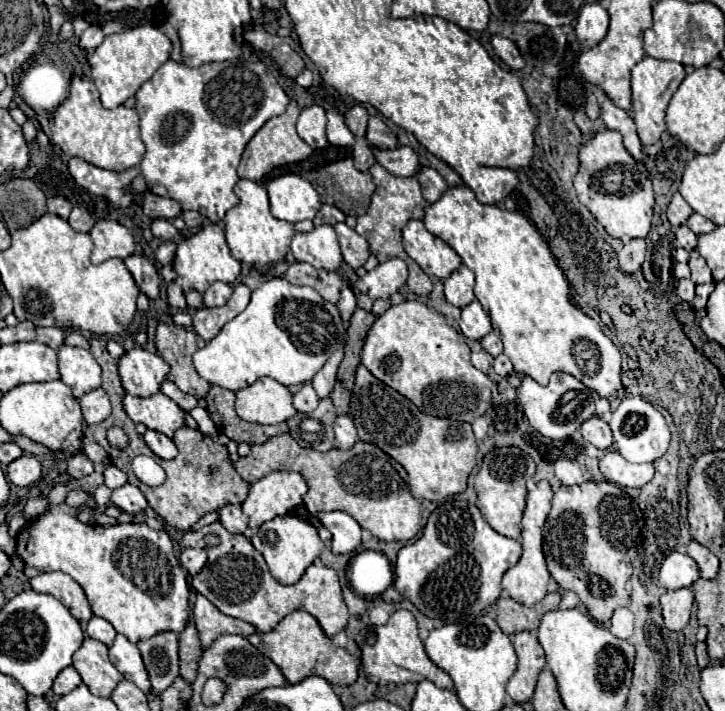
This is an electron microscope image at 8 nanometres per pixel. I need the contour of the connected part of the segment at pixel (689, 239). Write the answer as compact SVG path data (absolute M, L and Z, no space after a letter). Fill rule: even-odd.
M678 226L676 228L676 242L678 246L682 246L684 250L692 252L696 248L696 234L688 228L688 226Z

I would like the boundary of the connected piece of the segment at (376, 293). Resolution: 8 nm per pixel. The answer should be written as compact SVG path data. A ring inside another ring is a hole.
M392 258L388 262L378 264L374 270L366 272L356 280L356 290L368 294L372 300L388 298L396 294L408 278L408 268L400 258Z

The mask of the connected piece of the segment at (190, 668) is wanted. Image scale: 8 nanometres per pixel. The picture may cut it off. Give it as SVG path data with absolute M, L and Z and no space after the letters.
M188 624L184 632L178 636L180 642L180 676L192 684L198 670L198 660L202 656L202 646L198 640L198 630L194 624Z

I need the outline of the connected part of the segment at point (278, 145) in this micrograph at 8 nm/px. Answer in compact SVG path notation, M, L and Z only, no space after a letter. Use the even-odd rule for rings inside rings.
M290 102L286 112L280 116L270 118L256 134L254 138L248 142L244 154L242 154L242 162L238 166L238 176L240 178L248 178L248 180L262 180L270 170L278 168L278 166L286 166L286 164L294 164L294 162L302 162L312 154L312 148L298 136L296 132L296 120L300 116L300 106L296 102Z

